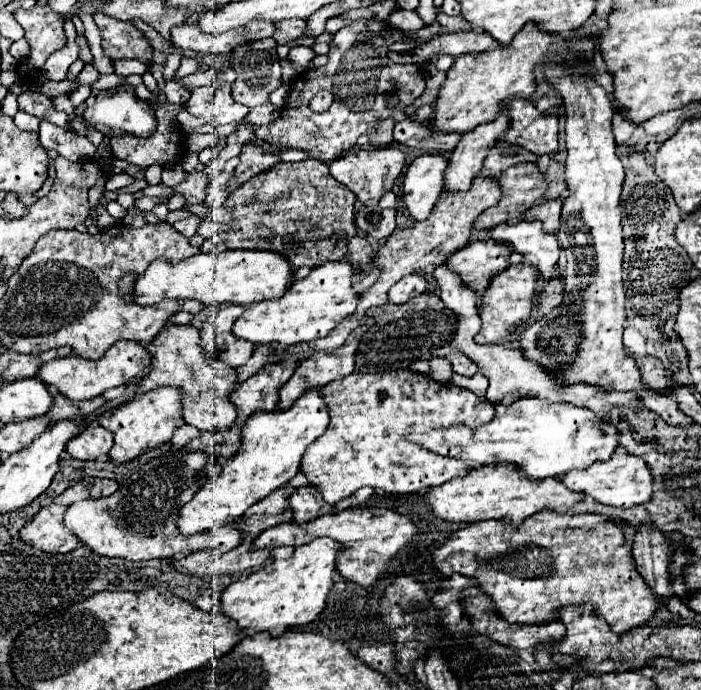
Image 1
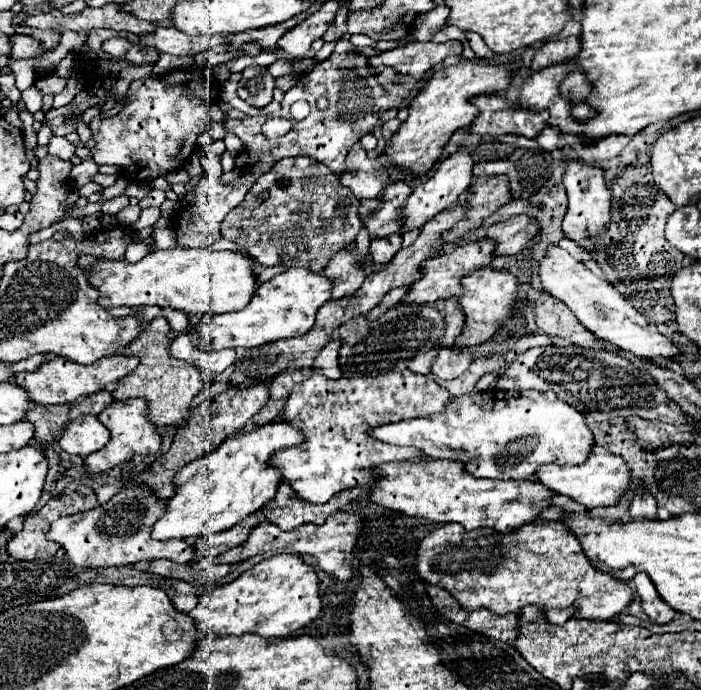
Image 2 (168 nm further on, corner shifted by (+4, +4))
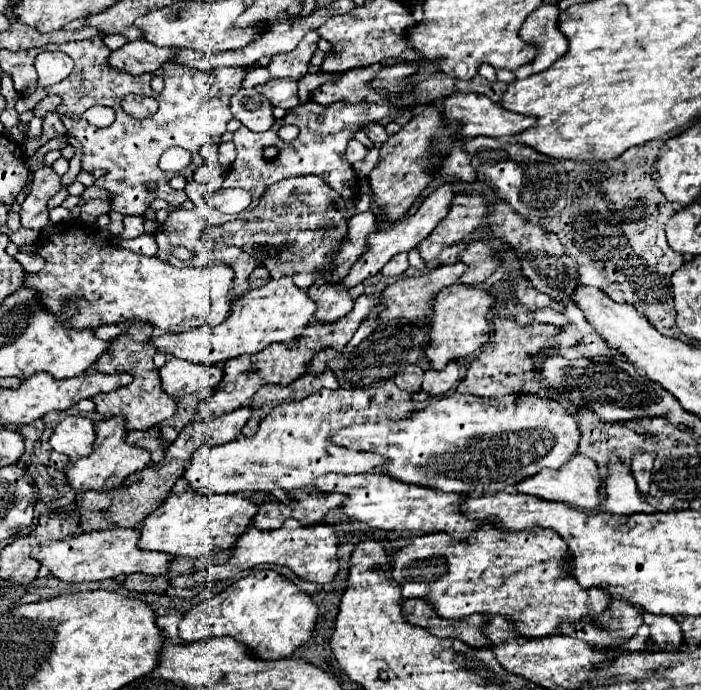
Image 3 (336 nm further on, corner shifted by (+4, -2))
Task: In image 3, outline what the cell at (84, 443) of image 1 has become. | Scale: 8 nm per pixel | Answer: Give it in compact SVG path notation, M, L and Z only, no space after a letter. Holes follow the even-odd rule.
M70 415L60 421L50 437L50 445L54 451L74 459L88 457L94 451L96 429L92 419L82 415Z

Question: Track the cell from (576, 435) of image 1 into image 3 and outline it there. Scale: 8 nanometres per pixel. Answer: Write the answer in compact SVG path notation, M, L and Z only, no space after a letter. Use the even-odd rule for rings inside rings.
M450 393L440 399L434 399L426 407L422 407L414 417L398 419L398 421L378 421L378 423L362 423L340 429L334 435L338 445L346 445L356 451L372 451L388 459L382 467L394 479L426 485L440 491L454 491L464 495L490 495L498 493L504 487L518 485L522 479L536 475L540 469L560 469L578 453L580 429L574 417L562 407L558 401L540 397L540 395L504 395L504 397L476 397L476 395L460 395Z

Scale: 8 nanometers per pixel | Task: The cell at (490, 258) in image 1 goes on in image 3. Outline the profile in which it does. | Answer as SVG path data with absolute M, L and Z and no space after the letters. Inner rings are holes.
M458 261L454 265L440 265L428 273L422 275L412 275L412 277L400 277L396 283L388 285L384 293L380 293L380 297L384 299L386 309L378 315L378 321L382 325L388 325L394 319L410 319L410 321L424 321L432 315L432 307L430 307L430 299L434 299L434 295L438 295L444 287L456 283L460 279L460 275L468 269L466 263Z

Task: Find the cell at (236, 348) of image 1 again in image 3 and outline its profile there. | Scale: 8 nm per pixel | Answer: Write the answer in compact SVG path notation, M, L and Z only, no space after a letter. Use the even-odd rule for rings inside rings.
M170 357L160 369L160 377L170 395L184 397L188 393L216 387L224 377L224 371L218 365L196 365L178 357Z

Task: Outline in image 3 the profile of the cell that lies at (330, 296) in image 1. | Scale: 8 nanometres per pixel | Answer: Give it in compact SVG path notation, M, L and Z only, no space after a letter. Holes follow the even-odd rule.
M290 277L272 279L260 289L252 289L234 301L234 311L220 325L202 325L184 333L166 333L152 339L158 351L186 359L190 363L214 365L220 361L234 359L244 353L260 353L272 343L282 343L292 347L298 343L300 331L314 321L316 303L308 297L308 289L294 285Z

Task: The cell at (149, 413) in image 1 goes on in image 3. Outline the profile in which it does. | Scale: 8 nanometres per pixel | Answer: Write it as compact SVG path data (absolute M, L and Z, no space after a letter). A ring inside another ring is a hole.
M122 417L102 419L96 423L96 433L98 433L98 441L94 443L94 453L90 457L80 457L66 467L66 479L76 491L90 491L90 489L104 491L118 487L122 485L124 477L128 477L138 469L144 469L150 463L150 451L128 441L126 419Z

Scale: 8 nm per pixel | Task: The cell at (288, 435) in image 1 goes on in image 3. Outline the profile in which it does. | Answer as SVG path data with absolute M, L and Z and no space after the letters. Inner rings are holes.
M192 489L172 493L154 513L142 523L138 547L146 551L164 551L184 557L210 557L236 543L236 539L252 525L258 505L250 497L240 495L204 495Z

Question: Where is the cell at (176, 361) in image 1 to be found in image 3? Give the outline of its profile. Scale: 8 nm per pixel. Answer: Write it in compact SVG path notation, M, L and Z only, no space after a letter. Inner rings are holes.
M134 323L130 327L128 333L120 335L116 341L112 341L112 349L108 349L96 363L92 369L100 371L100 373L114 373L114 371L128 371L134 375L134 381L126 387L120 387L116 391L110 393L102 393L94 397L96 403L96 411L104 417L114 417L114 415L122 415L126 419L126 427L128 429L140 429L140 431L148 431L154 425L160 425L162 421L166 421L168 417L174 415L174 411L178 409L178 401L168 395L162 389L162 379L160 373L152 361L152 351L156 351L150 345L152 339L152 331L154 327L150 323Z

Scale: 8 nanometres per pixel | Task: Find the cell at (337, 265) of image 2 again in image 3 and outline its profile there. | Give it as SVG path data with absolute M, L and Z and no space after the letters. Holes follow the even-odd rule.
M320 277L308 289L308 293L310 293L310 297L314 297L314 301L318 305L318 313L316 313L318 321L338 321L340 317L344 317L352 311L354 299L350 297L348 289L340 281L330 283L324 277Z

